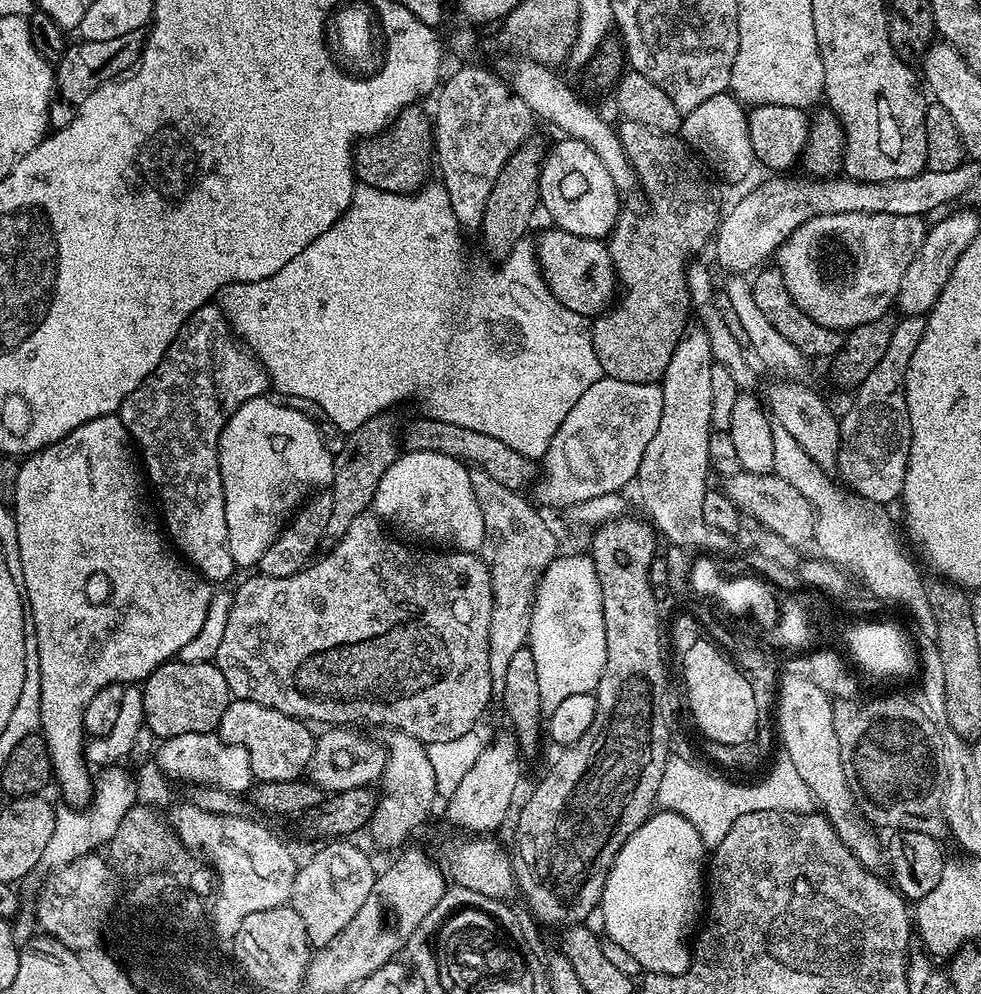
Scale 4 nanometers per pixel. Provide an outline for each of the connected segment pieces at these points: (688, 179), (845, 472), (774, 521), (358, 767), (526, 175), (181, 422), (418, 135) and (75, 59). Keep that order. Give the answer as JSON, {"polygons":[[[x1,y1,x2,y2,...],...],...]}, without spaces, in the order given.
{"polygons":[[[621,119,619,123,620,141,642,192,644,188,648,212,621,211,612,235,607,237,617,281,628,289,623,289,618,302,595,317,590,327,594,354,598,354,604,376,618,382,651,384,663,377,666,366,670,366,670,354,674,354,690,324,688,283,684,277,687,256,702,251,707,244,709,247,722,208,712,197,705,169,679,135,655,132,633,120]],[[904,316,896,320,894,334,890,338,890,346,886,354,866,374,866,378,855,389,852,405,840,421,840,449,836,455,836,468,845,480,847,487,855,495,870,502,891,505,899,501,900,491,908,469,908,455,912,441,910,414,906,406,904,379,910,366,910,358,914,358,914,350,918,350,918,342,922,338,925,317]],[[741,470,723,481,722,491,736,504,745,517,753,516,761,529,778,534,786,542,803,546,813,539,815,514,810,502,789,482,775,474,763,476]],[[332,726,316,736,316,752,310,765,310,780,326,794,366,788,379,781,388,761,388,750,383,743,363,736,363,731,350,726]],[[529,142,523,144,513,156,502,166,498,178,494,182,494,190,490,190,490,198,486,198,484,217,479,231,484,232,484,248,494,260,502,262,510,254,518,241,525,237,532,224,532,215,540,204,540,167,544,161,545,145]],[[209,302,203,304,198,310,194,310,194,314,190,314,190,318,186,318,186,322,178,330,178,334,174,338,174,342,170,342,170,346,166,350,166,354,162,358,162,362,158,362,158,366,154,366,152,373,143,380,138,386,138,390,134,390,134,394,130,394,122,402,119,410,119,418,126,426,128,435,135,447,138,449,139,459,142,461,143,471,146,473,146,480,149,485,156,487,156,496,160,499,160,508,158,504,158,512,162,517,162,528,166,533,167,539,170,541,171,547,191,567,195,568,205,580,213,585,220,586,223,580,228,580,232,576,232,572,237,571,237,566,230,558,230,538,226,530,226,502,222,494,222,474,218,466,218,442,220,435,224,429,224,423,234,414,234,410,238,410,238,406,242,406,242,402,250,402,250,398,258,398,265,395,269,391,270,381,268,379,268,371,260,365,256,355,253,354,233,332,230,322,224,317,224,311,215,303]],[[420,106,402,109,383,132,359,141,354,149,357,181,387,192,417,192,429,179,428,167,433,164,434,120]],[[139,30,105,41,81,39,80,44,69,43,54,64,54,87,52,101,48,107,49,125,53,129,70,126,70,122,78,114,82,102,86,102,86,98,90,98,90,94,94,90,98,90,110,80,123,77,129,70,135,69,140,54,144,51,145,39,145,33]]]}

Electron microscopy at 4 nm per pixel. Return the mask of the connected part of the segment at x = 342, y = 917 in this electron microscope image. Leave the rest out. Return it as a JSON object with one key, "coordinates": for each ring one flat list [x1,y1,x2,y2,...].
{"coordinates":[[336,838,325,843,308,861,296,869,290,906,306,922,306,934,313,949,326,948,342,930,346,930,354,914,362,910,362,902,374,886,378,872,372,869,372,860,356,844]]}

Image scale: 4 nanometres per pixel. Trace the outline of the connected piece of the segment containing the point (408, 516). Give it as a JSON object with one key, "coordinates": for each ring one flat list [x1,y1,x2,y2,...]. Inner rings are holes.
{"coordinates":[[405,451,382,474,378,490,374,490,371,511,389,529,397,528,392,530,401,537,409,536,404,537,409,541,440,550,479,553,483,540,482,512,471,486,469,469,467,463,446,454]]}

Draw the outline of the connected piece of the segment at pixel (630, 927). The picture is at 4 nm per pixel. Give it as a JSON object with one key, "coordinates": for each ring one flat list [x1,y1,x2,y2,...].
{"coordinates":[[653,811,648,820,630,834,622,850,618,850,608,871,600,907,605,918,603,935,618,942,618,946,638,962,640,969,648,974,685,975,692,966,689,940,697,931,706,908,706,846,694,826,676,812]]}

